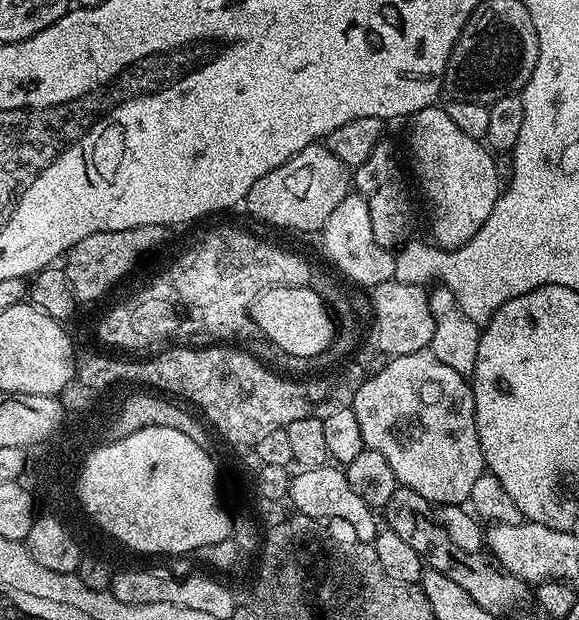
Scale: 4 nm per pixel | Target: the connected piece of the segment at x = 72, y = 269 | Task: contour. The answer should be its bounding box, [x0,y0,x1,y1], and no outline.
[63,225,166,305]

